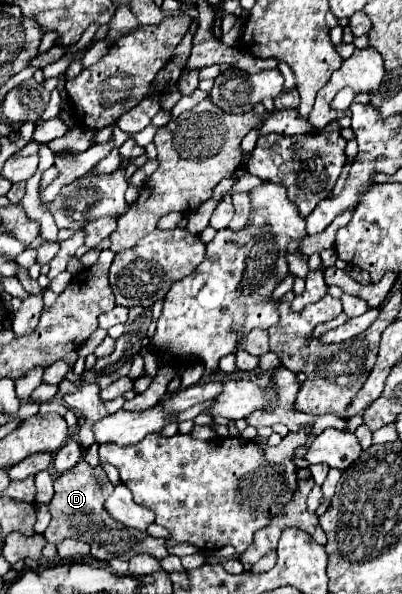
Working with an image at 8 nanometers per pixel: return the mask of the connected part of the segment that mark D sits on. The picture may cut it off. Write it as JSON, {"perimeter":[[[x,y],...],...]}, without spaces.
{"perimeter":[[[81,460],[75,468],[71,468],[71,472],[63,472],[61,476],[57,476],[55,496],[49,504],[49,512],[53,518],[51,518],[49,528],[45,530],[47,542],[57,546],[67,536],[81,538],[91,546],[91,556],[97,560],[105,560],[105,562],[111,562],[113,558],[129,560],[139,554],[151,554],[157,560],[163,560],[165,556],[169,556],[169,550],[165,548],[163,538],[153,538],[147,532],[141,532],[137,528],[129,528],[121,522],[115,522],[103,510],[103,502],[107,500],[107,496],[111,492],[113,492],[113,484],[101,470],[101,466],[91,468],[85,460]]]}

